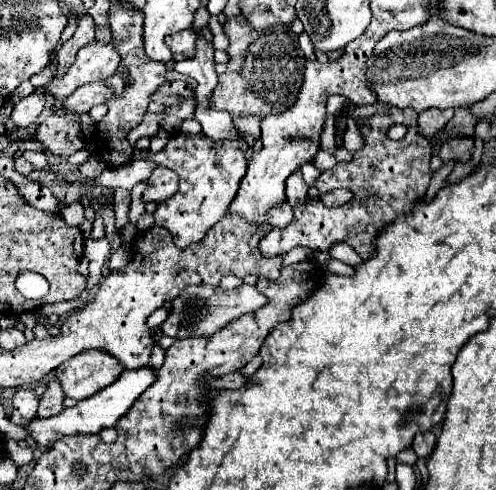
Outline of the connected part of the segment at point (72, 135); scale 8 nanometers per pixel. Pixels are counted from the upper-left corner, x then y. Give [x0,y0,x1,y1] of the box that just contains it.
[37,115,85,157]

